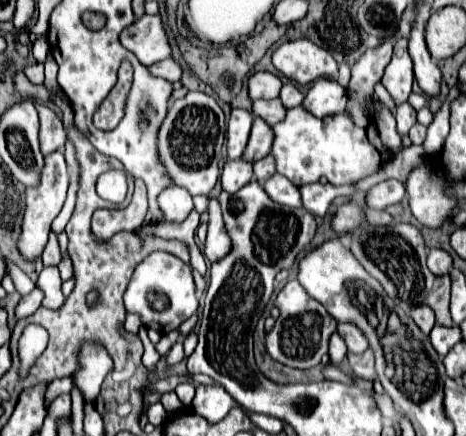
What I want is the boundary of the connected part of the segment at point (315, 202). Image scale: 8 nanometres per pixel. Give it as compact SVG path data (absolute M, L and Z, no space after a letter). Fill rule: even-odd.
M311 183L311 185L299 187L299 193L301 193L301 203L307 211L311 211L315 217L325 217L331 201L335 197L343 197L343 195L351 193L351 187L349 185L335 187L331 183L327 183L327 185Z

